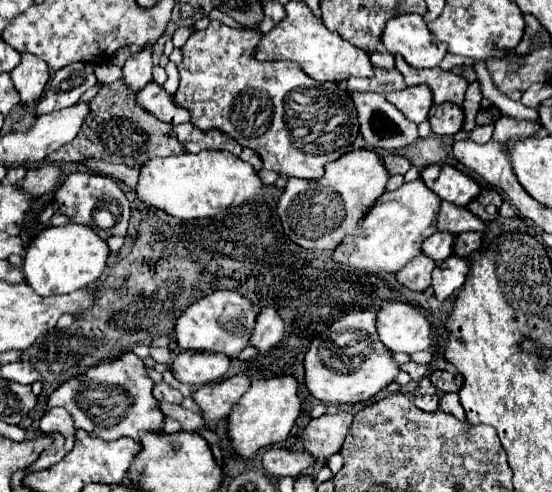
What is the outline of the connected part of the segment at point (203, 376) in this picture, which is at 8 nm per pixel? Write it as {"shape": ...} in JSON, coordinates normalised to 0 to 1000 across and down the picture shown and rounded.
{"shape":[[[328,713],[313,738],[313,762],[328,778],[342,783],[371,783],[400,770],[415,750],[415,726],[404,717],[357,717],[357,713]]]}

